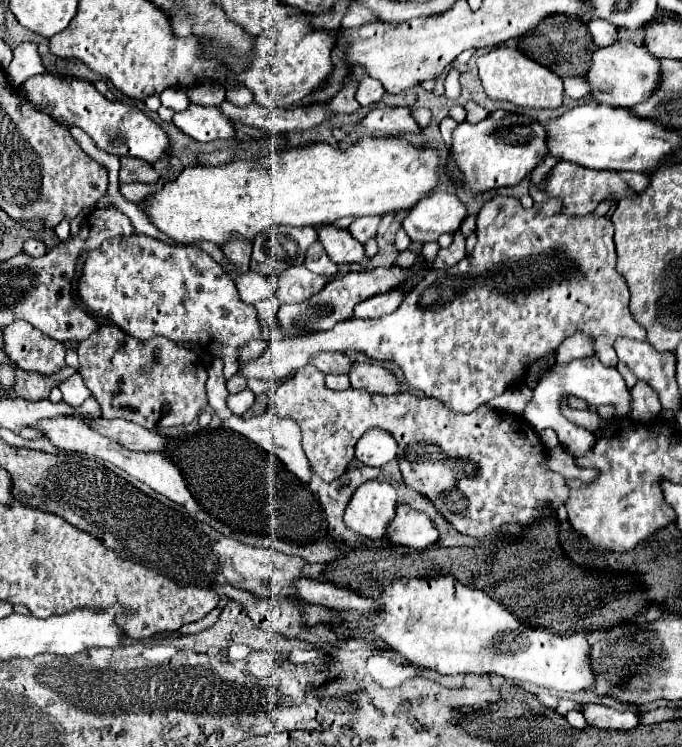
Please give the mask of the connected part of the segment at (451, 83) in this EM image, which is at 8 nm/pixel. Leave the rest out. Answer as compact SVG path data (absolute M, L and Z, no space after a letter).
M451 67L445 80L445 96L448 98L455 99L459 97L461 93L460 86L460 73L456 68Z

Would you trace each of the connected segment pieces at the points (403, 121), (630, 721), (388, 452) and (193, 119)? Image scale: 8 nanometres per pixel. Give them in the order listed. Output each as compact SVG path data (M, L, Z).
M375 107L361 123L373 135L419 135L419 125L407 107Z
M583 703L581 713L585 715L587 723L597 729L633 729L639 725L639 719L633 711L615 711L611 707L599 703Z
M371 429L359 439L355 455L363 465L381 467L397 459L397 443L383 429Z
M189 105L185 111L175 113L173 123L189 137L209 143L215 139L231 139L235 135L233 123L217 111L215 105Z

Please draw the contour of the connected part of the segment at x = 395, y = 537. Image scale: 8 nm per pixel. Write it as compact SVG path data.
M397 505L393 523L389 523L387 539L393 545L425 549L437 543L437 529L429 517L421 517L421 511L415 511L409 505Z

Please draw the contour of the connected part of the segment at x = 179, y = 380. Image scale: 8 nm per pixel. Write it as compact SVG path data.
M103 325L97 333L79 343L77 353L81 363L79 373L85 381L85 387L91 391L91 397L99 403L101 417L105 419L125 417L149 429L165 429L191 423L195 417L199 417L203 407L207 407L207 367L199 361L193 349L173 343L171 339L157 337L141 341L133 339L131 335L123 335L123 331L117 331L113 325Z

